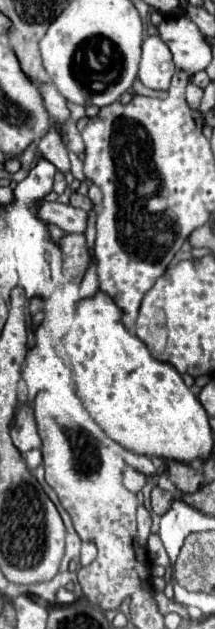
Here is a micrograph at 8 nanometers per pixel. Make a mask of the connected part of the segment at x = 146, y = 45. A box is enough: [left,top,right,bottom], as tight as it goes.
[139,35,175,91]

